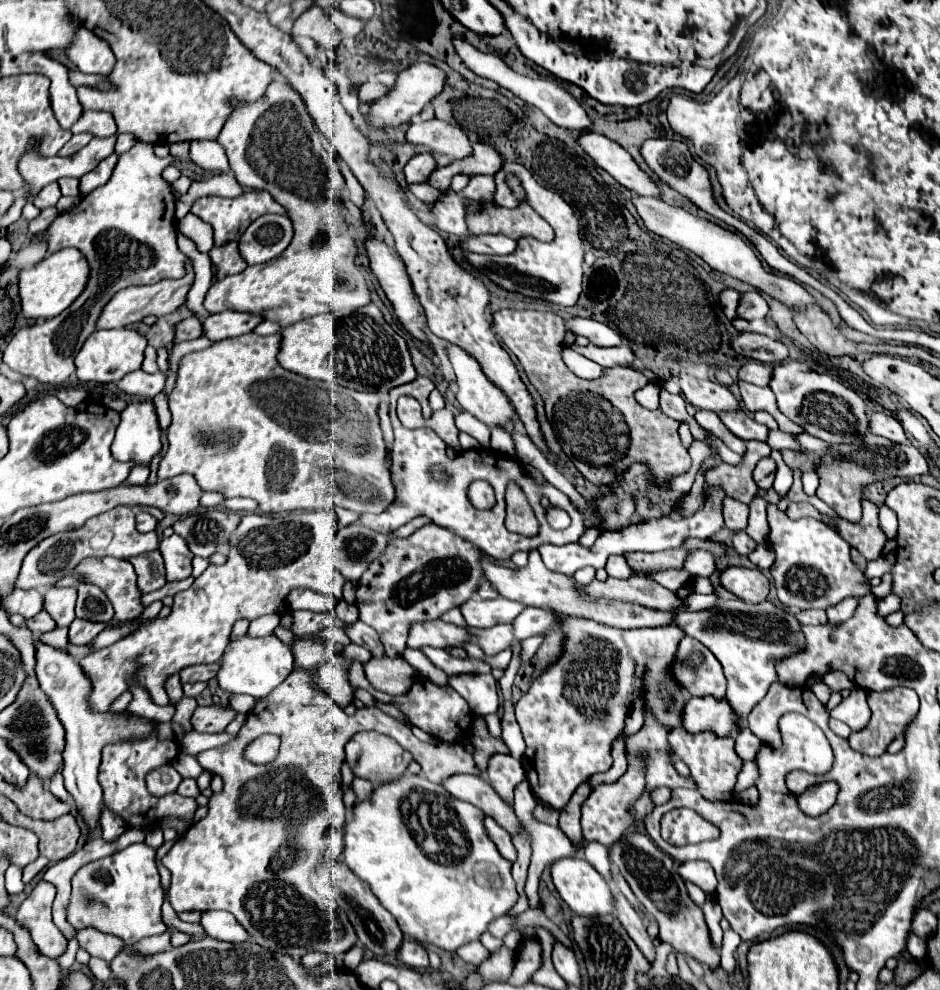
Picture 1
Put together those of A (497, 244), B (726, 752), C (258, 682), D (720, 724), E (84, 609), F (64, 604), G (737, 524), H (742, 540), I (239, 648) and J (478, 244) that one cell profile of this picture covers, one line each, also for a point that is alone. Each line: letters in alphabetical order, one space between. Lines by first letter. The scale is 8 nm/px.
A J
B
C I
D
E
F
G
H

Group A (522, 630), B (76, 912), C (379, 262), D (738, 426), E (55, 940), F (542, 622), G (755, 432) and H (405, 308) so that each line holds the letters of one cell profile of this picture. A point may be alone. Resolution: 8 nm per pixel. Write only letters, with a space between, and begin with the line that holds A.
A F
B
C H
D G
E

